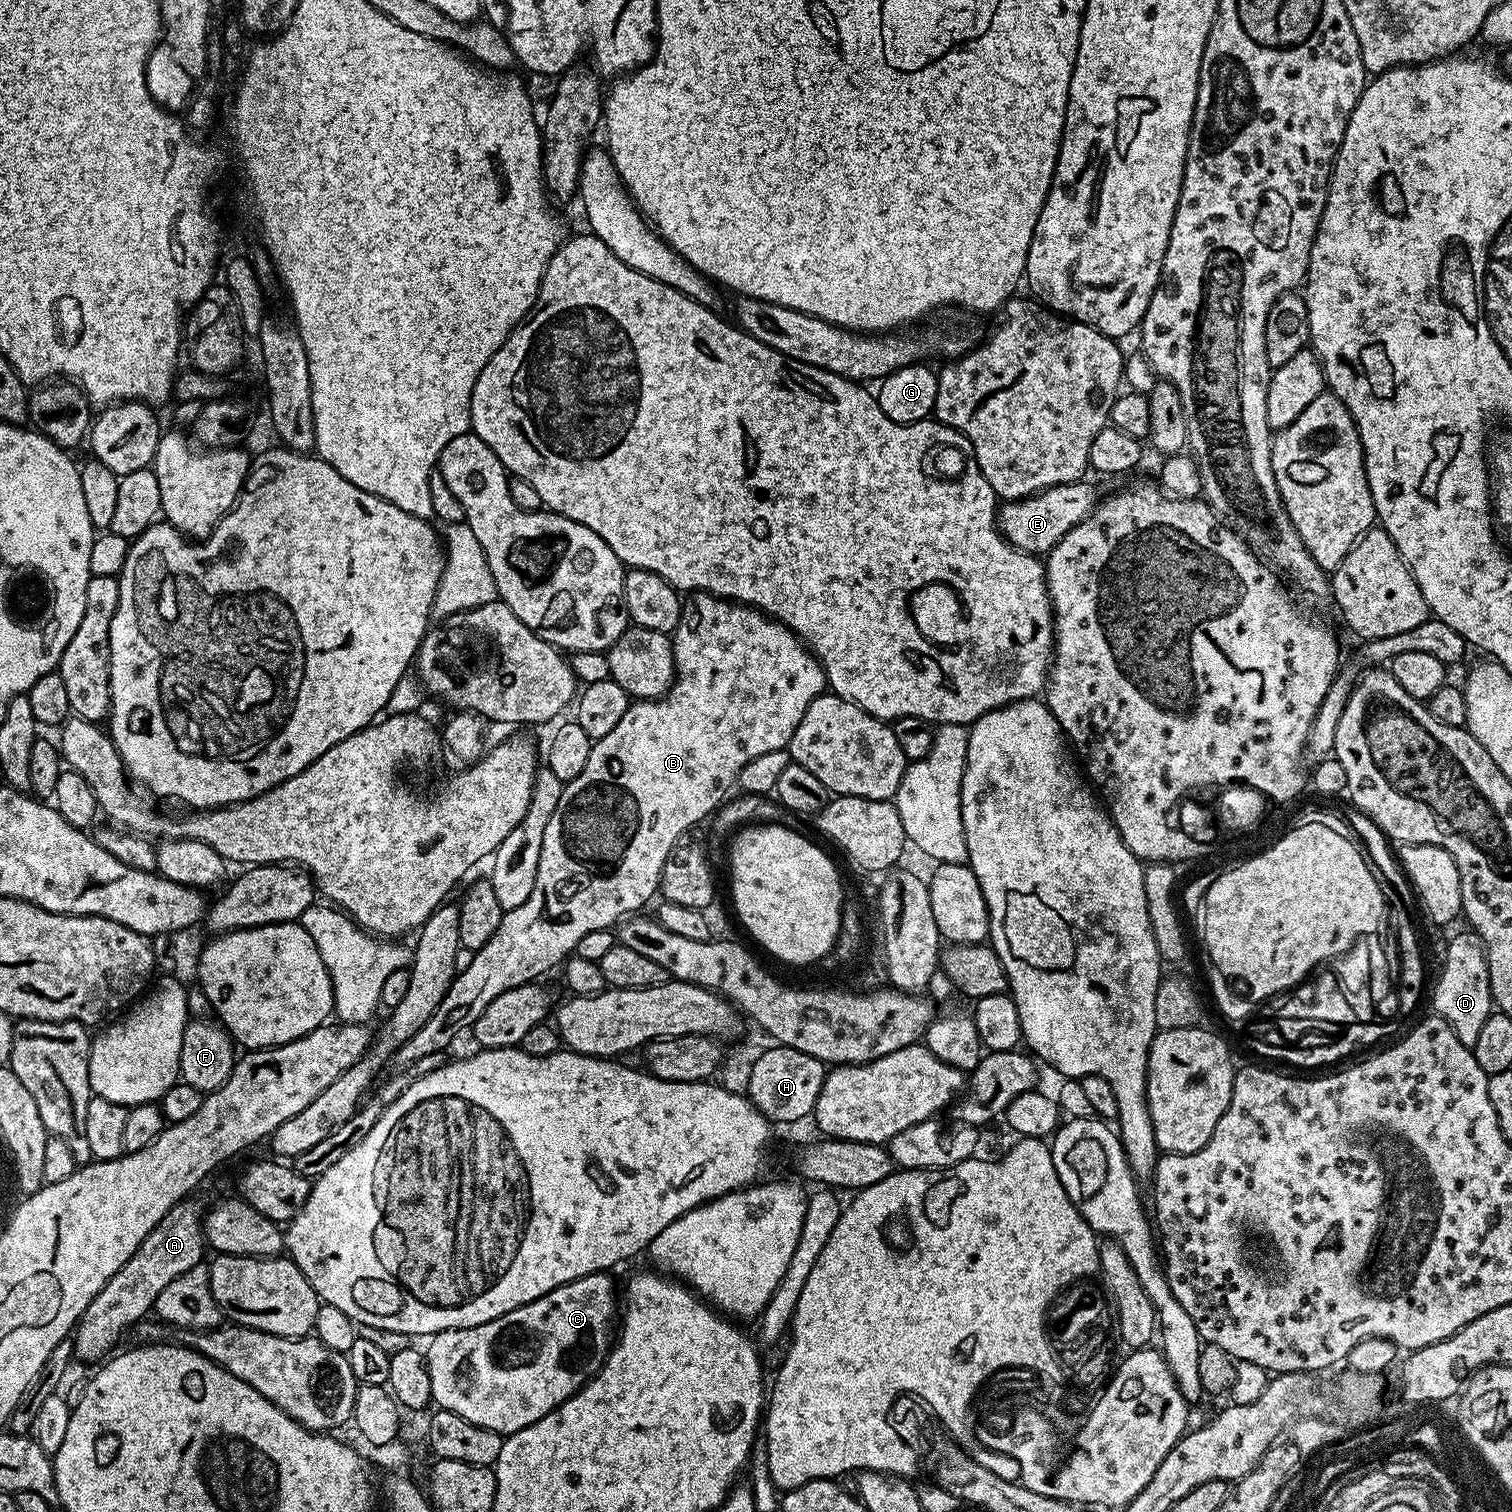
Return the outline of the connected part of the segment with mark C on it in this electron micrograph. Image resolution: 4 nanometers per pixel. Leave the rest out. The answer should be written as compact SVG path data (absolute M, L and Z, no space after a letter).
M607 1271L595 1272L558 1286L542 1298L526 1302L526 1306L518 1306L518 1310L510 1310L482 1326L436 1333L431 1337L432 1345L426 1348L433 1401L466 1418L466 1422L474 1422L474 1426L501 1434L522 1430L550 1414L595 1377L612 1351L618 1308L616 1312L616 1284L608 1276L611 1275Z

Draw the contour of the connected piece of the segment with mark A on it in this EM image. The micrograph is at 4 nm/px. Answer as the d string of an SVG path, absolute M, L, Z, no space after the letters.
M185 1198L164 1215L162 1222L158 1222L154 1230L150 1230L150 1234L141 1242L134 1255L121 1266L118 1274L114 1274L114 1278L110 1278L106 1286L102 1286L102 1290L94 1294L90 1306L86 1306L77 1320L71 1337L75 1359L103 1361L113 1351L111 1348L119 1342L120 1335L128 1327L129 1331L141 1323L155 1309L156 1299L162 1290L174 1278L185 1274L205 1259L204 1252L206 1253L206 1241L202 1208L192 1198Z

